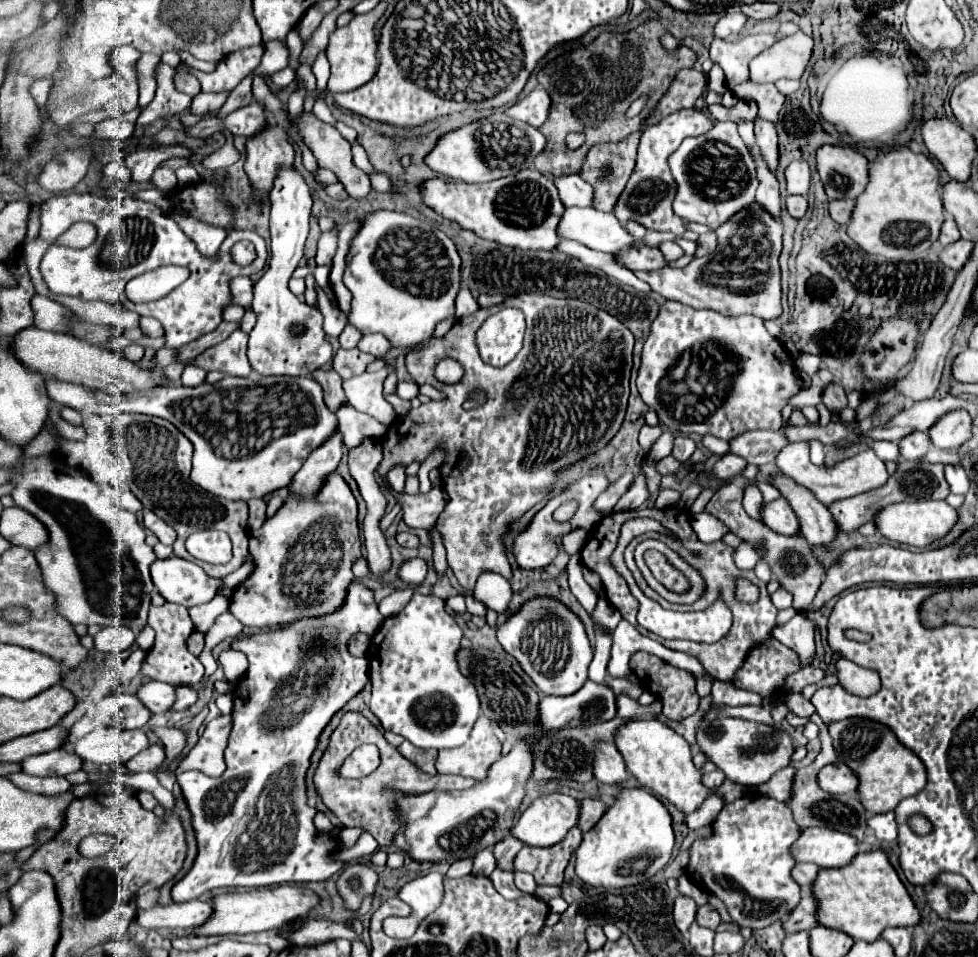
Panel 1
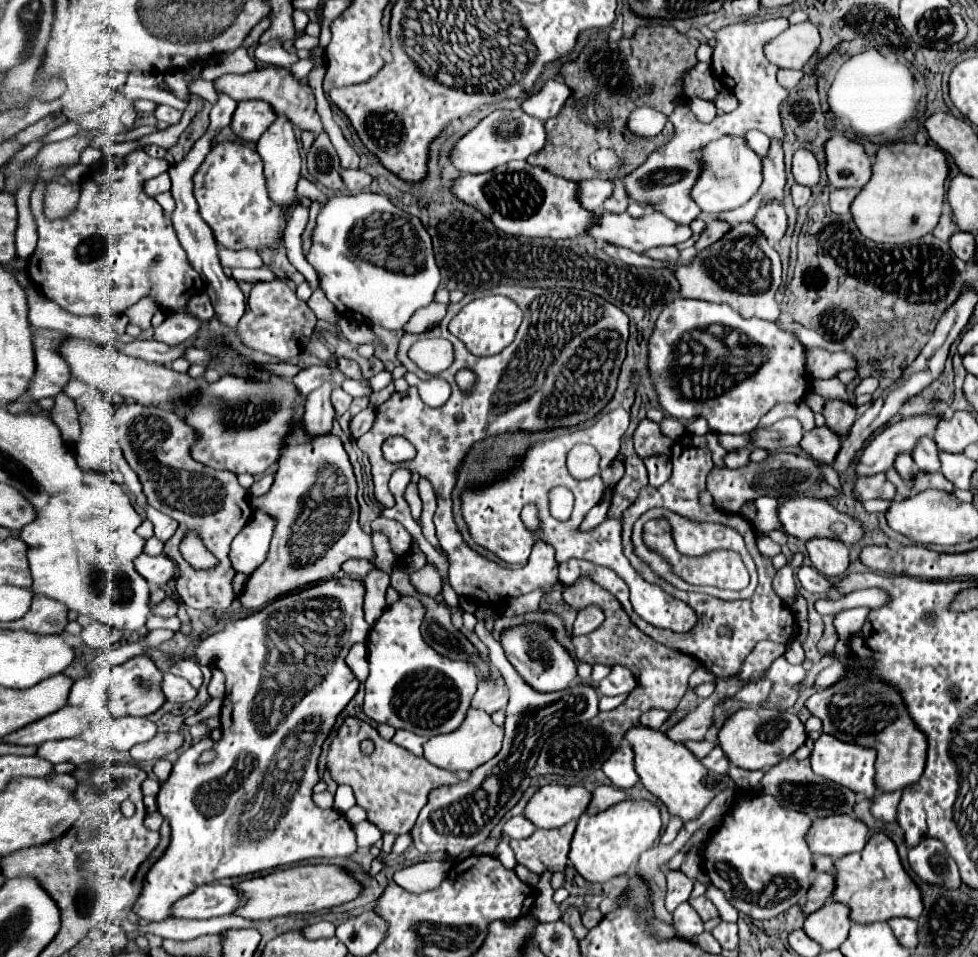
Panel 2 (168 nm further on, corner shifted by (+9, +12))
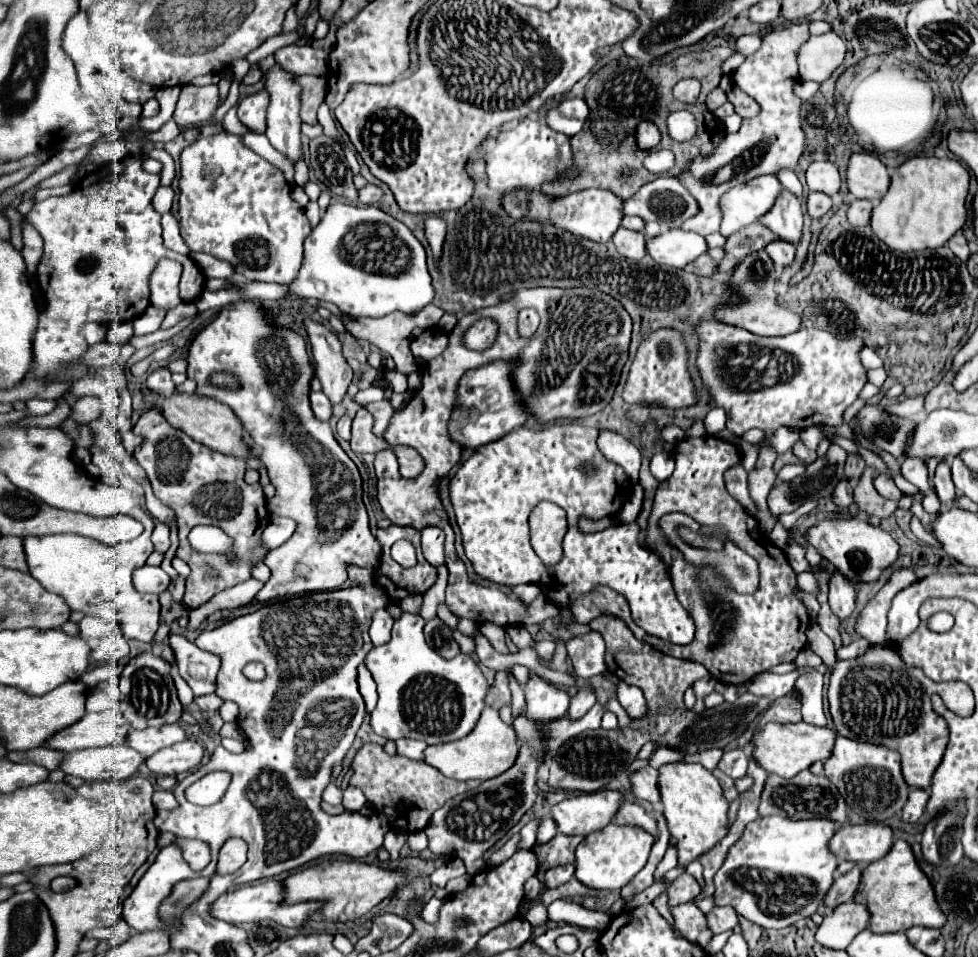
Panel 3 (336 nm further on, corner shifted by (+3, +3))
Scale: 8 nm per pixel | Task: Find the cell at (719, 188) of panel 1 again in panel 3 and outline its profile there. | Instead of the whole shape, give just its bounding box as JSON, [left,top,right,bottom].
[721,176,783,238]

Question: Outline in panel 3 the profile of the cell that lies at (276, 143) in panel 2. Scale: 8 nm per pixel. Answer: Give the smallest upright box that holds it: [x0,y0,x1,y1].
[263,64,301,162]

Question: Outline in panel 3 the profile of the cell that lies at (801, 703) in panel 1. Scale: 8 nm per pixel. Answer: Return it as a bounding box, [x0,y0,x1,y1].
[807,624,949,790]

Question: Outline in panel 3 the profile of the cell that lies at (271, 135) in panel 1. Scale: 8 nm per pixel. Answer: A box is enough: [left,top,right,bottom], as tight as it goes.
[237,88,269,134]

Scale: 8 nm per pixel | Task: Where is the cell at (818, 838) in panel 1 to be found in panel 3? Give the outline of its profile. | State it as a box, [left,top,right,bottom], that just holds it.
[831,822,893,864]

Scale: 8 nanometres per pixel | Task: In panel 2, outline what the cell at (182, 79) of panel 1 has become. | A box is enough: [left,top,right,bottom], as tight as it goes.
[164,71,189,100]

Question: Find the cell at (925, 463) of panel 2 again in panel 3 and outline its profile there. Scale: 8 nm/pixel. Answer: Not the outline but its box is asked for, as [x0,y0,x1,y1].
[933,462,957,508]

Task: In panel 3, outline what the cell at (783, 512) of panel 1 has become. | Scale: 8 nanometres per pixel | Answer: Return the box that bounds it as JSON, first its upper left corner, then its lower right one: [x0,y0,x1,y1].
[805,518,899,584]

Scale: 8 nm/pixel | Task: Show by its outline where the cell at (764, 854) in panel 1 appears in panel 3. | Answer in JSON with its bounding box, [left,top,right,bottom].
[715,816,837,928]

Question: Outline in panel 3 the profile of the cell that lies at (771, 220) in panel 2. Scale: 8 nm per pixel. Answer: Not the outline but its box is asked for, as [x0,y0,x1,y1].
[765,240,795,270]

